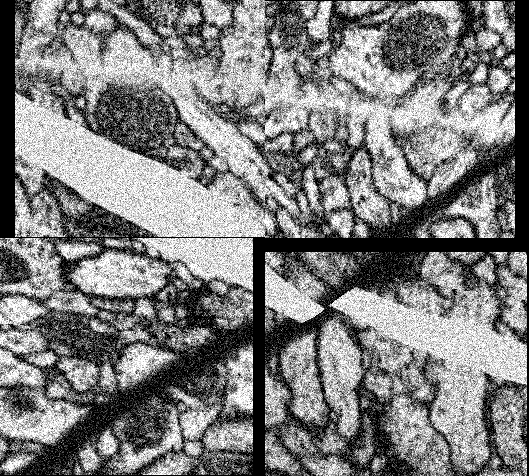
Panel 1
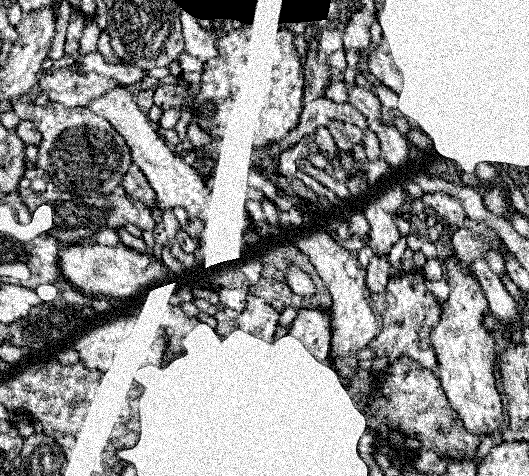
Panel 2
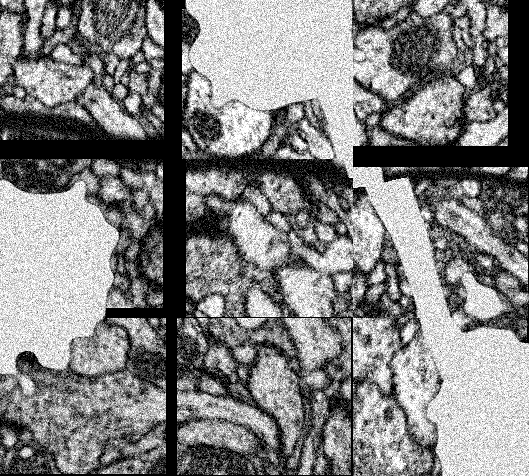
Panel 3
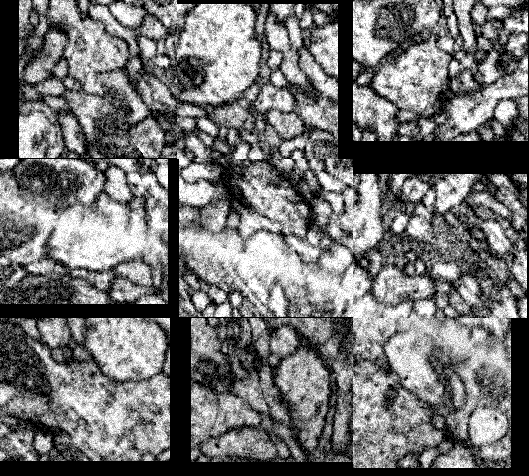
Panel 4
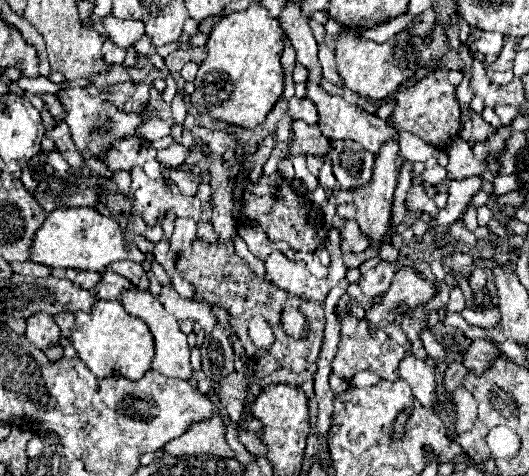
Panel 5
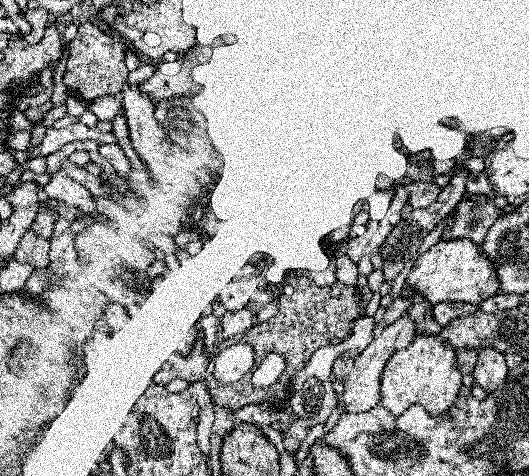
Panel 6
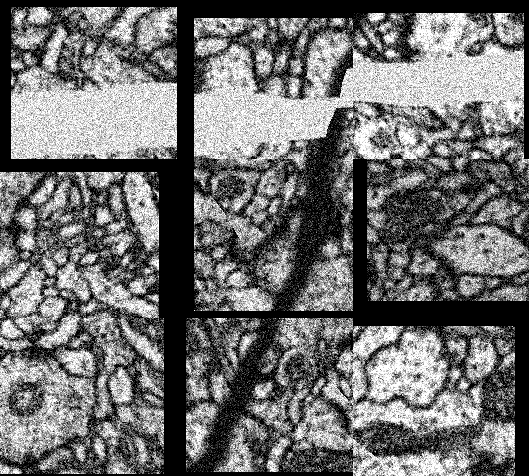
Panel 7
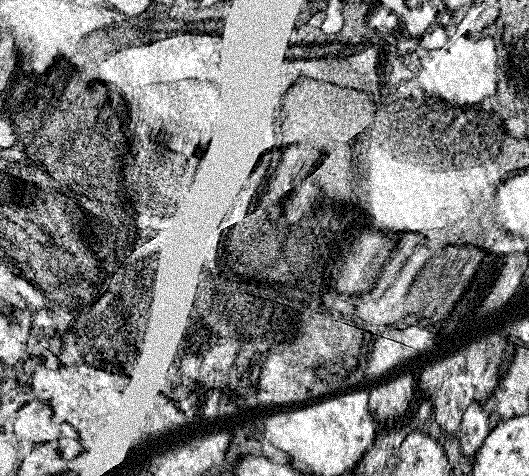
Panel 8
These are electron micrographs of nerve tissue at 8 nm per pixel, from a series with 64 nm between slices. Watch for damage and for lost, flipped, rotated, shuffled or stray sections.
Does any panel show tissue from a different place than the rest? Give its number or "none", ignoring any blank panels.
8

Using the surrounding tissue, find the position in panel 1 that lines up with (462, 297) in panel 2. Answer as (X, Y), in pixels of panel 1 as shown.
(464, 298)

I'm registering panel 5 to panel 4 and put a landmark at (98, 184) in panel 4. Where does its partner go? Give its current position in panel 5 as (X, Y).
(108, 187)

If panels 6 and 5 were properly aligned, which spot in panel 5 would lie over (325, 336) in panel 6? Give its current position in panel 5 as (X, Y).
(204, 297)

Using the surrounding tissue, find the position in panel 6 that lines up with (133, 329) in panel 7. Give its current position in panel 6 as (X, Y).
(115, 286)

